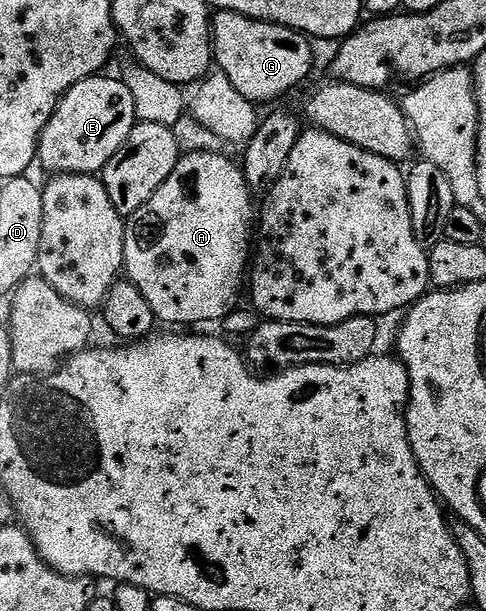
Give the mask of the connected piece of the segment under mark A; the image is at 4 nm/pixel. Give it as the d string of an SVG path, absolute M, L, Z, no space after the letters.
M222 152L218 153L185 153L182 154L173 167L173 175L157 187L157 195L141 207L132 217L125 221L125 251L123 252L123 264L125 266L126 276L131 284L141 291L141 295L153 307L156 318L160 322L168 321L171 327L187 327L183 325L199 325L202 321L219 321L222 317L227 317L231 313L231 308L239 301L239 292L245 289L245 274L249 269L249 254L253 249L253 213L251 217L251 197L253 190L247 185L246 175L238 164L235 165L229 158L223 157Z

